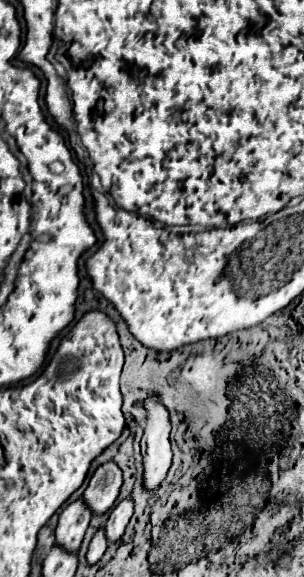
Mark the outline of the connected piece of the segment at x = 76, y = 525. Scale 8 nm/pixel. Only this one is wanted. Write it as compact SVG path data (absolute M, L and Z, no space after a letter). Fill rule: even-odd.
M82 496L70 502L60 514L58 528L56 528L56 542L66 546L68 550L78 550L86 534L86 528L90 524L90 518L92 518L92 510L82 500Z

